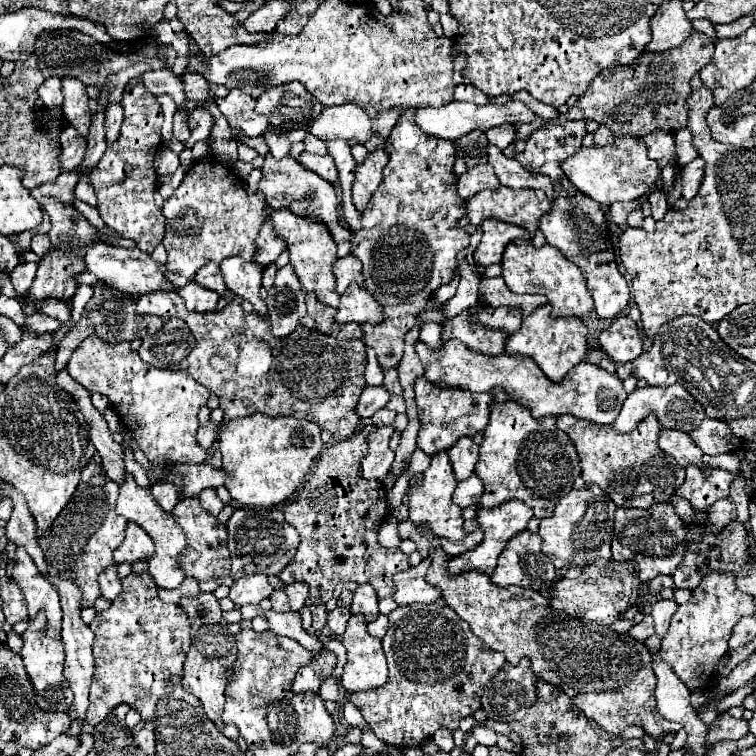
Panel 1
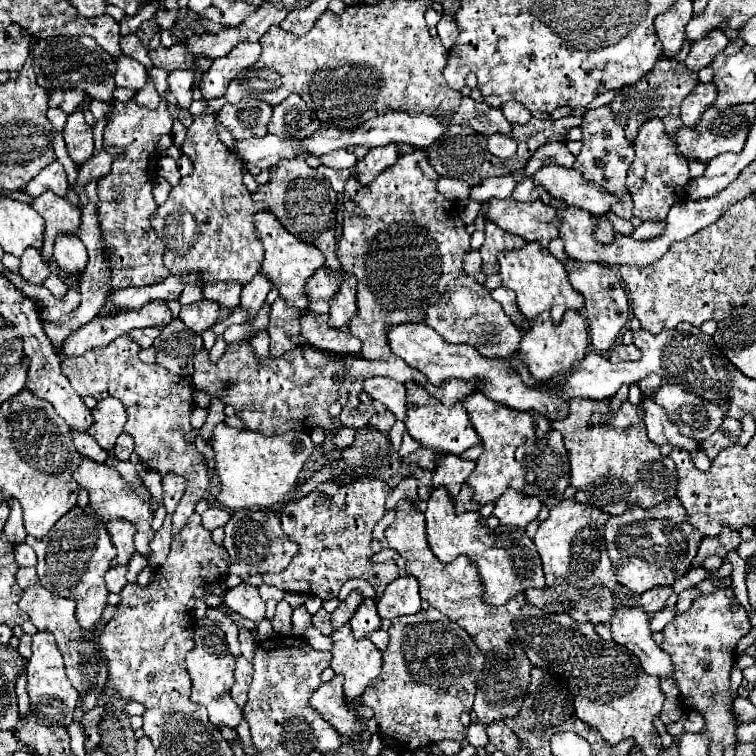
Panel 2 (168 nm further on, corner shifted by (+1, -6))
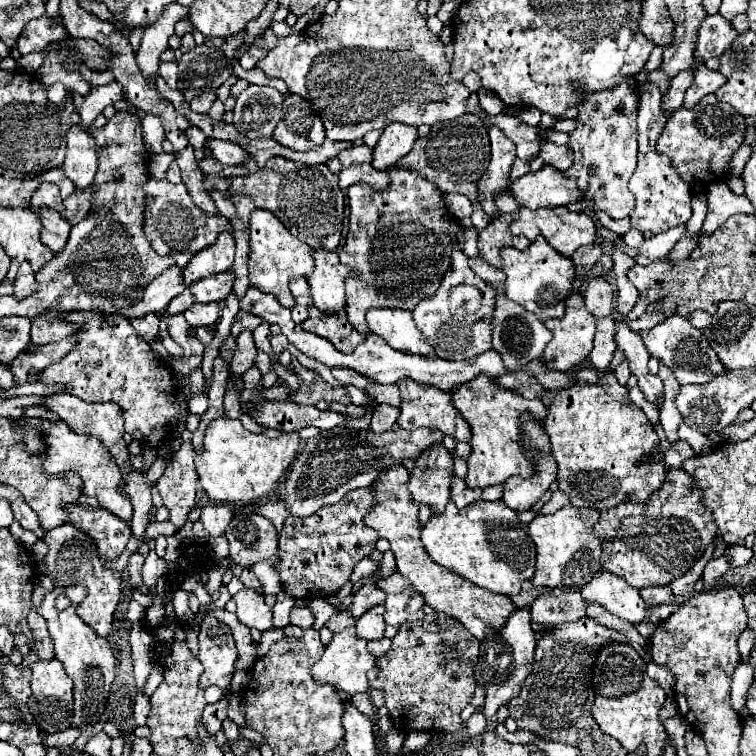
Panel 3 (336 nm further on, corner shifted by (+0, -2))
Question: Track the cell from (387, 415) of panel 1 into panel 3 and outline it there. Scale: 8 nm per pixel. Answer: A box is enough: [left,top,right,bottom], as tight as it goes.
[370,404,400,434]

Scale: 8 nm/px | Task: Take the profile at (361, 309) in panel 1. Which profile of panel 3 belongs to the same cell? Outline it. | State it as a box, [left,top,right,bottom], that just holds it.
[306,250,350,312]

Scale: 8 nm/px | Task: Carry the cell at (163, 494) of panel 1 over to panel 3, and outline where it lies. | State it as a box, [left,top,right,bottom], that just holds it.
[156,442,196,528]

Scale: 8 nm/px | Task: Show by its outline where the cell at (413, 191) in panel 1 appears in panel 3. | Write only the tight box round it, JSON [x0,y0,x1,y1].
[340,168,462,332]

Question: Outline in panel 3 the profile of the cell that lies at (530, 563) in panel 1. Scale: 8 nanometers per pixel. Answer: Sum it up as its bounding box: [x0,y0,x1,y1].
[422,500,536,596]

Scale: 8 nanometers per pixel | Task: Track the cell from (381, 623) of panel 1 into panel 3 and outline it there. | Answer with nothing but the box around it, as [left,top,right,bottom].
[368,638,392,658]

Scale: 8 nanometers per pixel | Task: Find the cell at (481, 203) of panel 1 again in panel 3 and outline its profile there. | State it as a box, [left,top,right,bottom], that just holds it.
[510,208,598,256]

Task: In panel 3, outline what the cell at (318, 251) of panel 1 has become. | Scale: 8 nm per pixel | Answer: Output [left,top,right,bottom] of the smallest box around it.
[250,208,314,308]

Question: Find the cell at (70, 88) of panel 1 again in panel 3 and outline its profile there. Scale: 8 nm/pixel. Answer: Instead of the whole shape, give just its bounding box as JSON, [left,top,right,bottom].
[62,126,98,192]

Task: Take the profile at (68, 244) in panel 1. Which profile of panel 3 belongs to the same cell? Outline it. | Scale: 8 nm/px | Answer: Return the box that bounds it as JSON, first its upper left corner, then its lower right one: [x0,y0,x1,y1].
[30,184,62,212]

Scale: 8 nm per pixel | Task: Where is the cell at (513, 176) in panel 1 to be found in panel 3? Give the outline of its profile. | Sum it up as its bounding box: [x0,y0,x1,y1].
[636,226,684,266]

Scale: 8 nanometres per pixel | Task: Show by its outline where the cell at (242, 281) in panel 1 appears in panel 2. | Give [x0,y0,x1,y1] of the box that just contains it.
[203,282,243,308]

